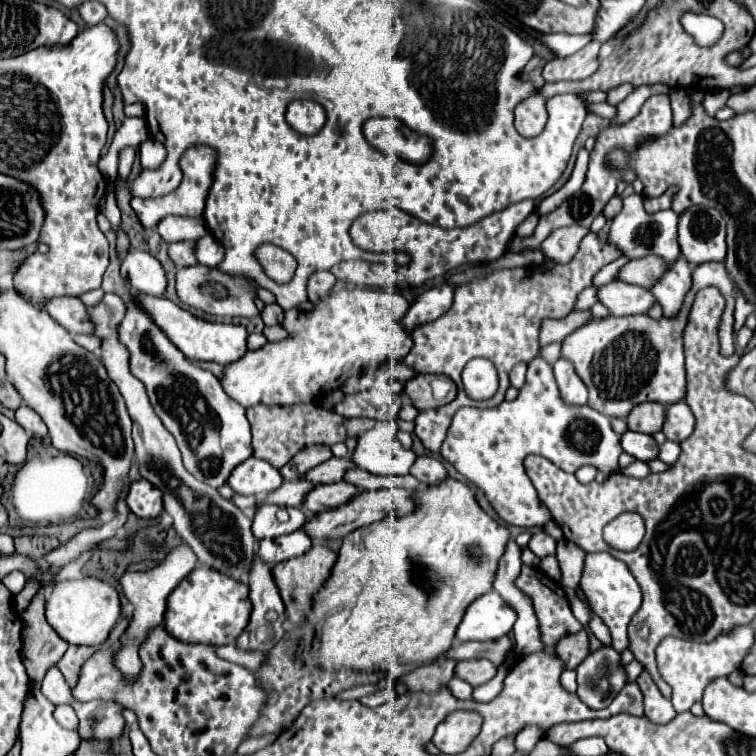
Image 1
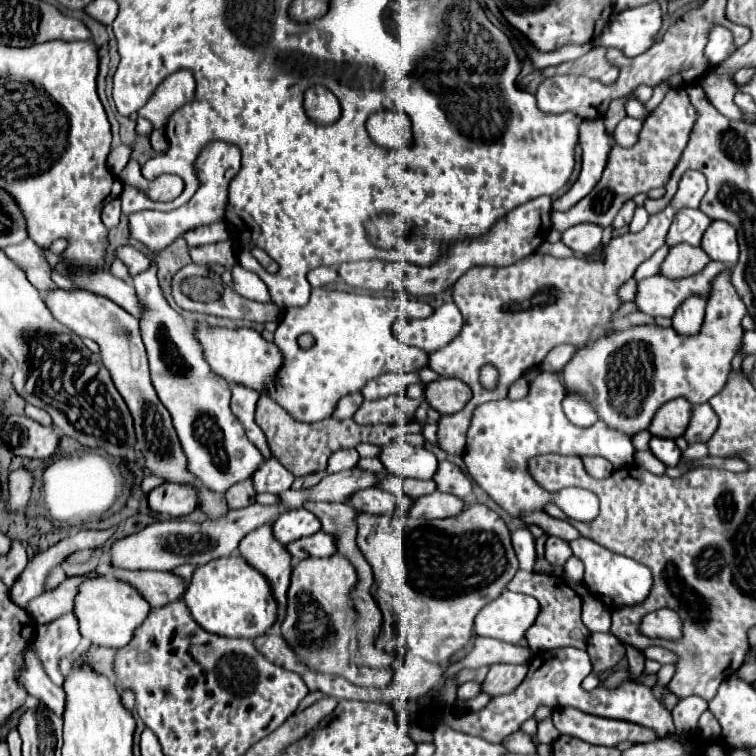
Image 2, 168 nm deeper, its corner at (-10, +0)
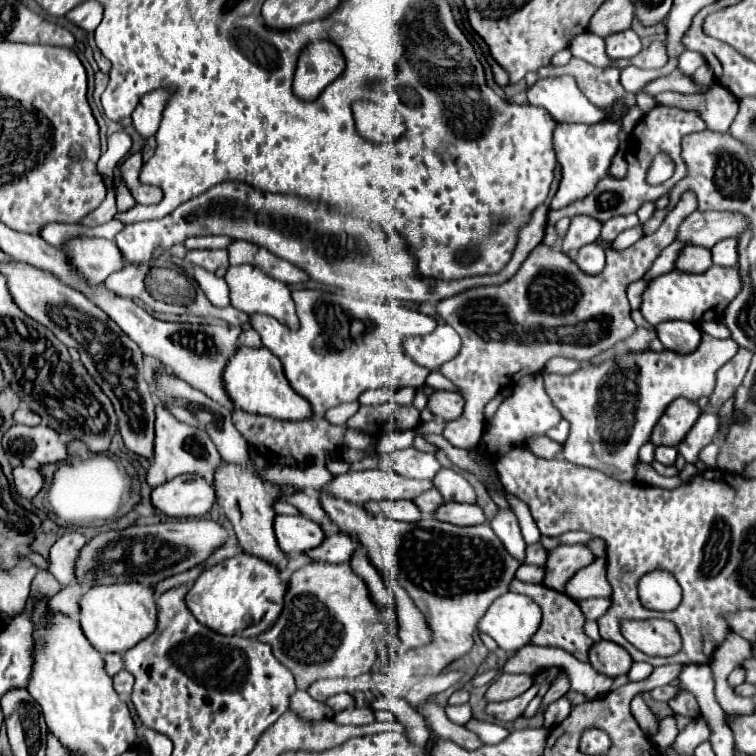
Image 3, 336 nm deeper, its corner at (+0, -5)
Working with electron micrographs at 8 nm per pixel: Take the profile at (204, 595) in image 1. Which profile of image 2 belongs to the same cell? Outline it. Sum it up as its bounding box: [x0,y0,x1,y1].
[184,554,278,638]

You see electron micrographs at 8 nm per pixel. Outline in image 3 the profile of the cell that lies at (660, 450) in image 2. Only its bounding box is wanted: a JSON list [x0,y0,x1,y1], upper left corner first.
[654,447,678,465]

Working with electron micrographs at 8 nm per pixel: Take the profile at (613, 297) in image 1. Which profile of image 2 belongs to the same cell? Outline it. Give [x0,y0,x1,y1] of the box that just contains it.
[634,262,730,318]

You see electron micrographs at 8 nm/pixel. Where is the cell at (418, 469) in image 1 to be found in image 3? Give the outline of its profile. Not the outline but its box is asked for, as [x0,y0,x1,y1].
[434,469,476,503]

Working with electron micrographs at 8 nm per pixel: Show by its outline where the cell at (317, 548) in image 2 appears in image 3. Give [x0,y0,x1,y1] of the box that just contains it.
[308,533,358,563]

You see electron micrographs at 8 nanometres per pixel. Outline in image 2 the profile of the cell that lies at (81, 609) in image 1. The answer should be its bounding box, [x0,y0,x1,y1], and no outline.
[74,578,150,648]

